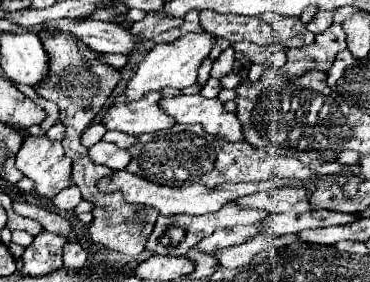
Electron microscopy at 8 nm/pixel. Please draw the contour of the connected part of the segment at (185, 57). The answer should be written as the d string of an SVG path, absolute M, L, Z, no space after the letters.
M203 31L203 33L187 33L181 39L177 39L175 43L161 43L155 45L145 59L139 63L139 69L135 73L135 77L129 81L129 85L125 87L123 95L127 101L137 101L143 95L151 93L151 91L161 91L165 87L173 87L173 89L185 89L189 85L193 85L197 81L197 69L201 65L201 61L209 55L213 45L213 35Z

